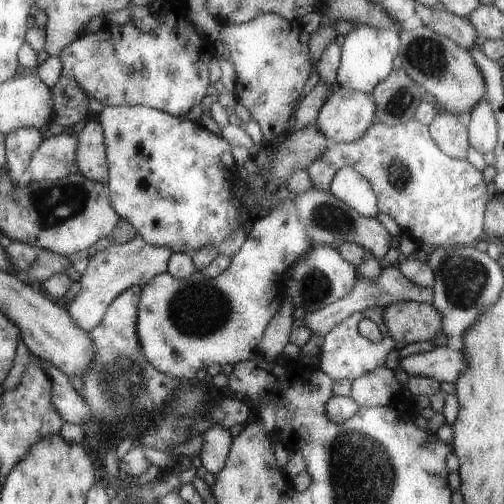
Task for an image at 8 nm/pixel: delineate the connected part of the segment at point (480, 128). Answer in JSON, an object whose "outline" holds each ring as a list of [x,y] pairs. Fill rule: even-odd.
{"outline":[[[481,98],[470,108],[466,133],[468,148],[473,148],[482,155],[492,152],[496,141],[496,122],[491,105]]]}

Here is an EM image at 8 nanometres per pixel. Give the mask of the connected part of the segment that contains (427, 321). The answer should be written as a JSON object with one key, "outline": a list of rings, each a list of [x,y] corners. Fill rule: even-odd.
{"outline":[[[395,301],[382,308],[382,321],[390,337],[403,345],[436,341],[442,316],[427,303]]]}

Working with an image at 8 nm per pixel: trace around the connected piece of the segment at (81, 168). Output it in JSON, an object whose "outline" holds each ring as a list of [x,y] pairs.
{"outline":[[[87,120],[75,135],[78,147],[74,159],[78,172],[85,178],[105,185],[108,168],[101,125],[95,120]]]}

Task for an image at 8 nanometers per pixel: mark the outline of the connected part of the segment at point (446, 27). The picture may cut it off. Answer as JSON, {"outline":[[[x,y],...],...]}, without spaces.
{"outline":[[[417,1],[414,2],[414,14],[417,14],[417,18],[427,28],[446,36],[465,50],[477,47],[475,45],[477,34],[466,18],[425,6]]]}

